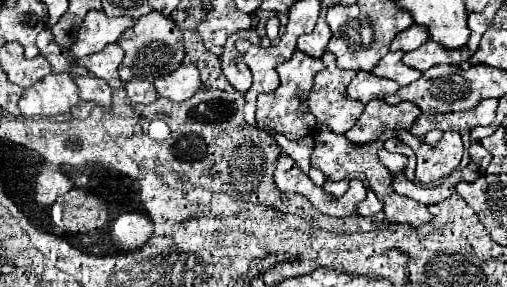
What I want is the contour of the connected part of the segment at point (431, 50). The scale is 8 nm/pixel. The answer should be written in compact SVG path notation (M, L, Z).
M428 40L422 48L410 52L410 54L404 54L404 64L410 66L410 68L416 68L420 72L426 72L428 68L436 66L436 64L442 64L442 62L452 62L452 50L444 48L442 44L434 42L434 40Z

